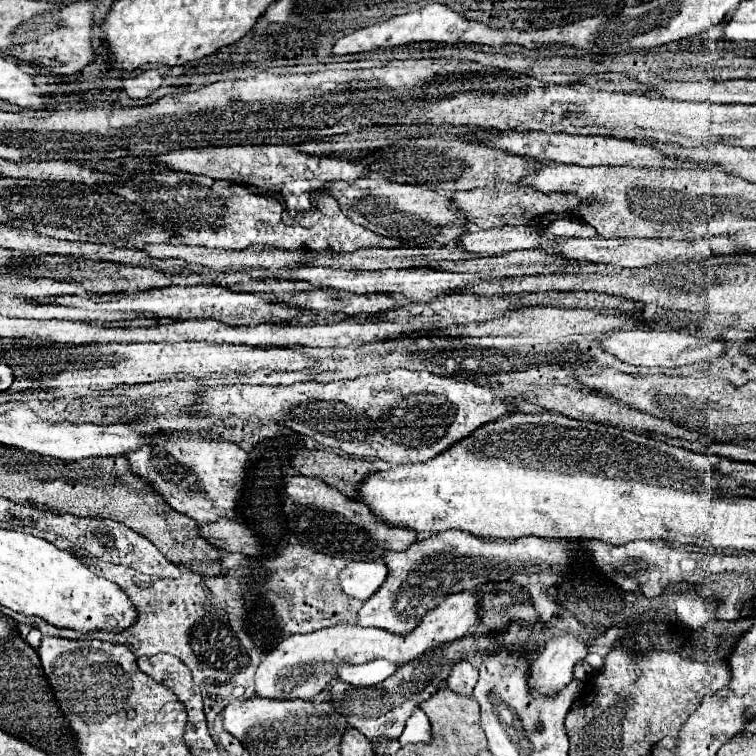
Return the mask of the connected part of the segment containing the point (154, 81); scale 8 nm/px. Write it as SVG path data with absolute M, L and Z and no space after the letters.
M147 69L147 71L141 71L137 77L127 77L123 79L123 85L125 85L125 91L129 97L137 97L137 99L143 99L147 97L151 91L155 91L159 85L163 83L161 75L155 71L155 69Z

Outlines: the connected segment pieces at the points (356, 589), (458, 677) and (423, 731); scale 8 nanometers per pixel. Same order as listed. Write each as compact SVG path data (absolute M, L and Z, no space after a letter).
M349 561L345 569L339 573L339 585L345 595L365 601L379 589L379 585L387 577L387 567L383 561Z
M459 659L451 665L451 673L447 677L447 685L451 689L455 689L457 693L463 693L463 695L471 695L475 683L477 683L477 669L471 661Z
M413 709L411 717L405 723L405 729L399 737L401 745L405 743L419 743L419 741L429 741L431 739L431 727L427 721L427 715L421 709Z

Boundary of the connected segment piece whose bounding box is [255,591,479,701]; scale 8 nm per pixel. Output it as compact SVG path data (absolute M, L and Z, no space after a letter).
M473 591L447 595L435 609L427 611L421 623L405 633L389 633L387 629L377 627L361 627L361 625L335 625L327 629L319 629L305 635L291 635L283 639L277 649L263 657L255 671L255 695L265 699L311 699L321 689L325 689L331 679L335 679L337 663L369 663L375 659L387 659L395 665L405 665L419 659L423 653L433 651L445 643L453 643L463 639L463 635L479 623L477 615L477 597Z

